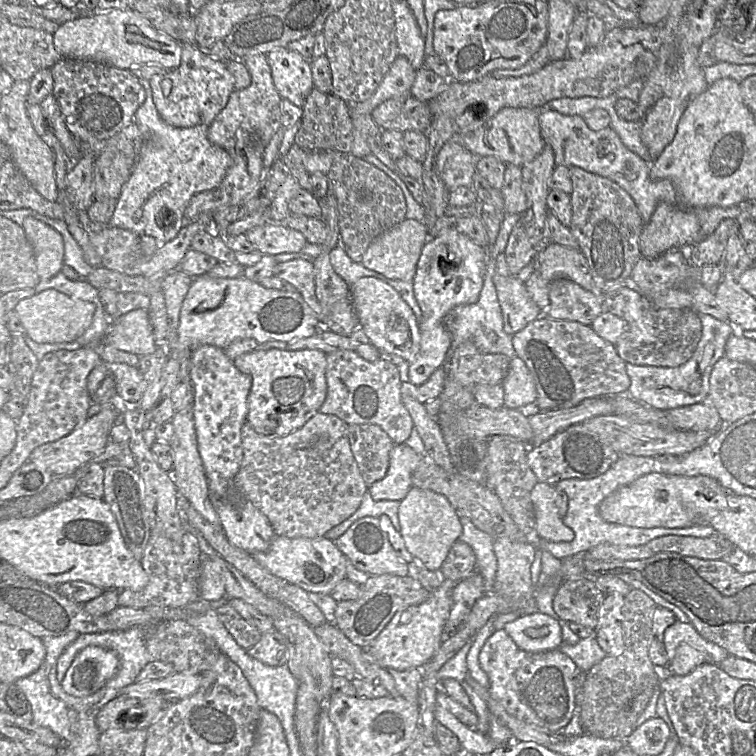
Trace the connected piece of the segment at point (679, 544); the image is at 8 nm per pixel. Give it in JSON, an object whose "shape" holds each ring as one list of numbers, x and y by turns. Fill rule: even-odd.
{"shape":[[715,532,709,537,666,535,652,539,646,547,654,553,672,552,706,560,720,560,735,546,725,536]]}

